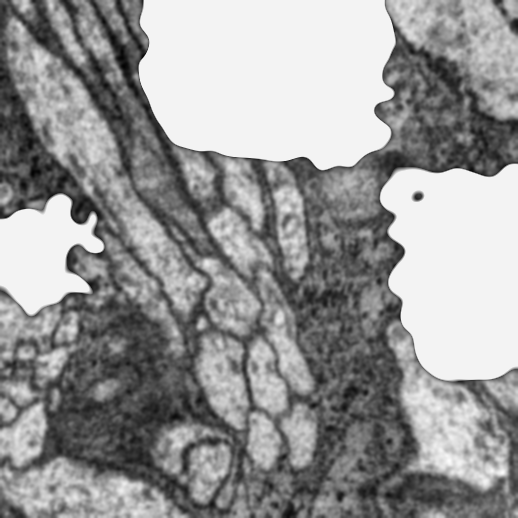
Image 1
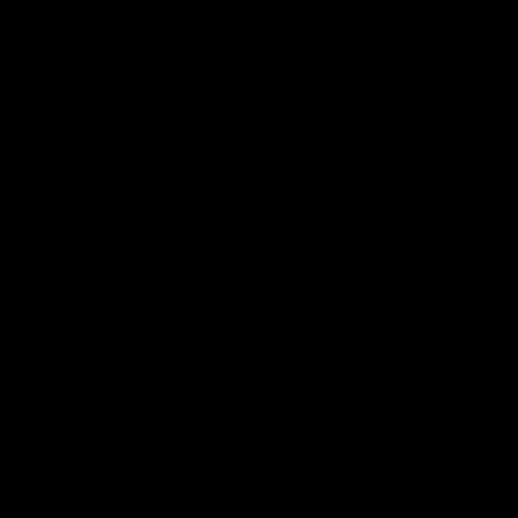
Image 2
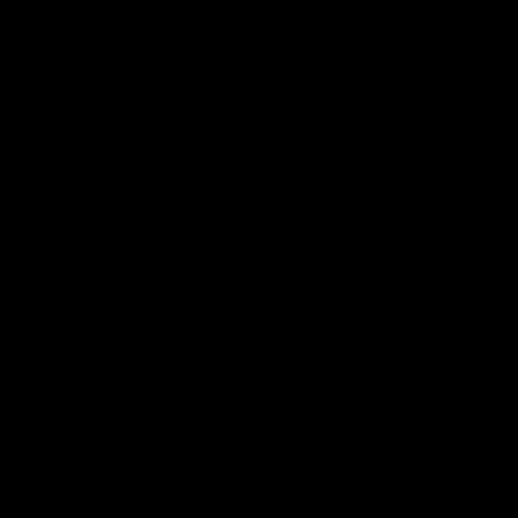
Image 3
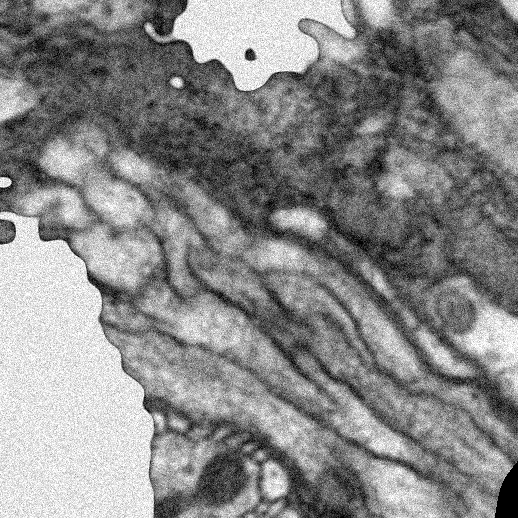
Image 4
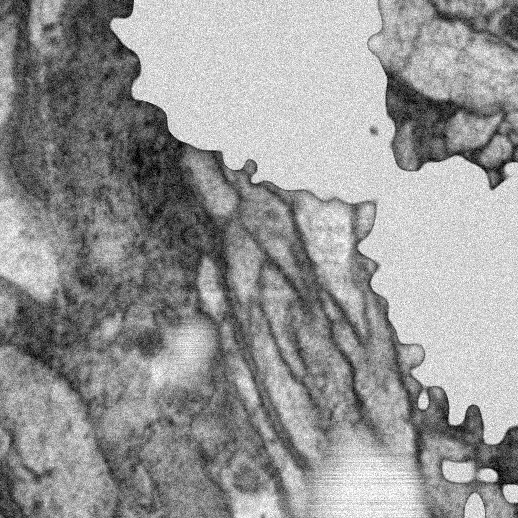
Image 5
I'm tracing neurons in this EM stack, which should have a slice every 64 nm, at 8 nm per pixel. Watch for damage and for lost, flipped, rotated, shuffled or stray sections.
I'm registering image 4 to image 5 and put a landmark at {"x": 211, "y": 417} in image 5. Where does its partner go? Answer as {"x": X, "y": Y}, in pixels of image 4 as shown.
{"x": 418, "y": 259}

